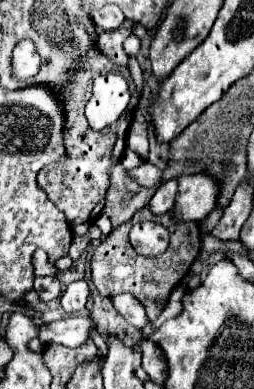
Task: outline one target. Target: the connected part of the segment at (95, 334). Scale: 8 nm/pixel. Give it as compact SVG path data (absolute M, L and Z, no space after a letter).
M93 329L90 332L90 338L96 344L99 354L102 356L102 362L100 363L100 369L101 369L104 364L104 360L106 358L106 354L108 351L105 337L98 330Z

